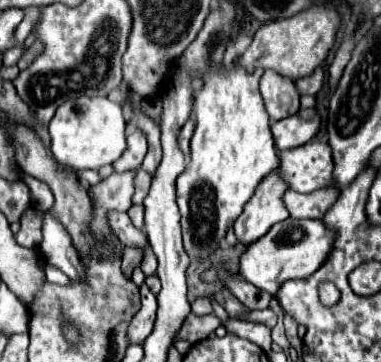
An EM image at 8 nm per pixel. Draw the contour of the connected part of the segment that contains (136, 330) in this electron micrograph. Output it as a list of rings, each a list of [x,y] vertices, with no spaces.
[[[145,286],[141,287],[141,310],[133,316],[129,330],[127,330],[127,340],[129,344],[141,344],[143,338],[153,330],[153,322],[155,322],[155,310],[157,310],[157,300],[153,296],[153,292]]]

